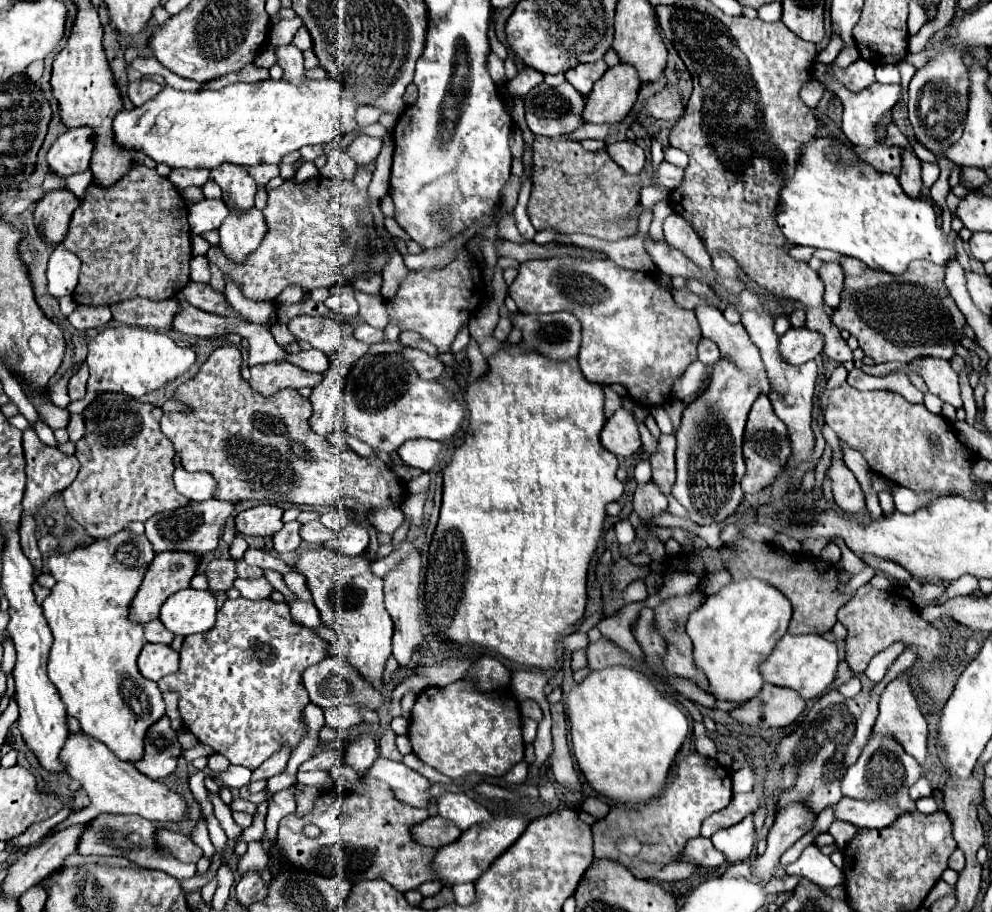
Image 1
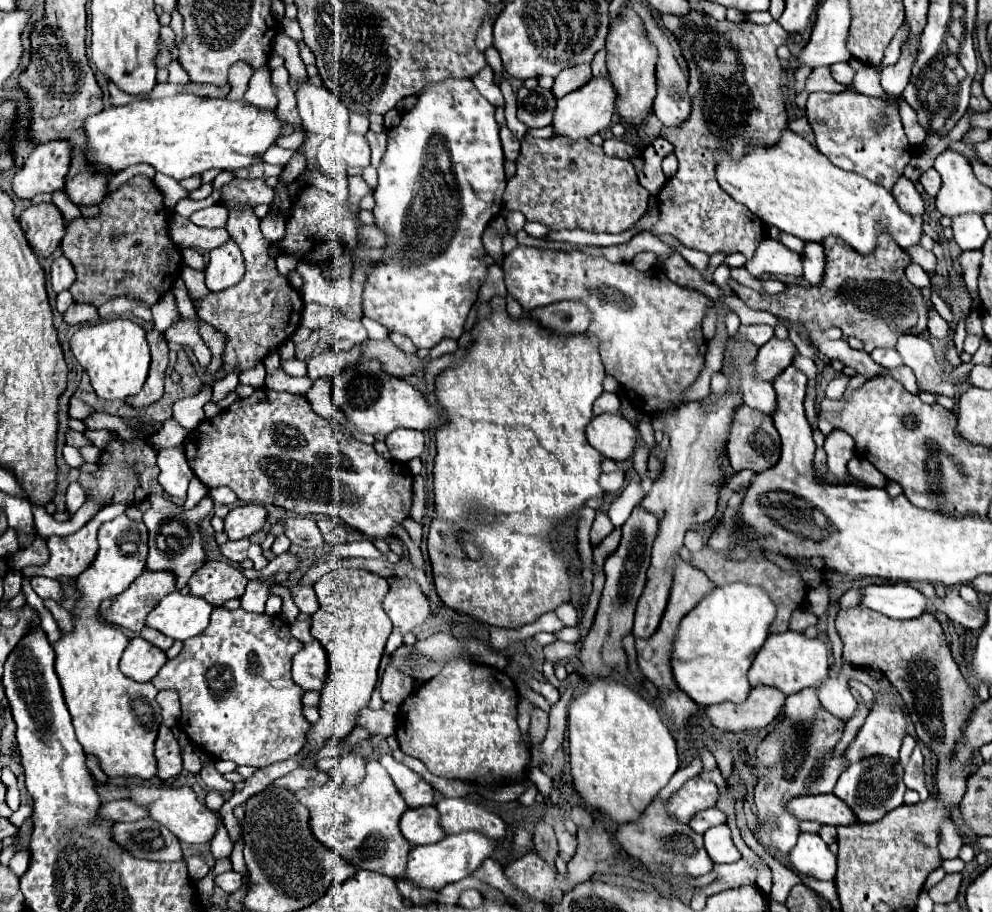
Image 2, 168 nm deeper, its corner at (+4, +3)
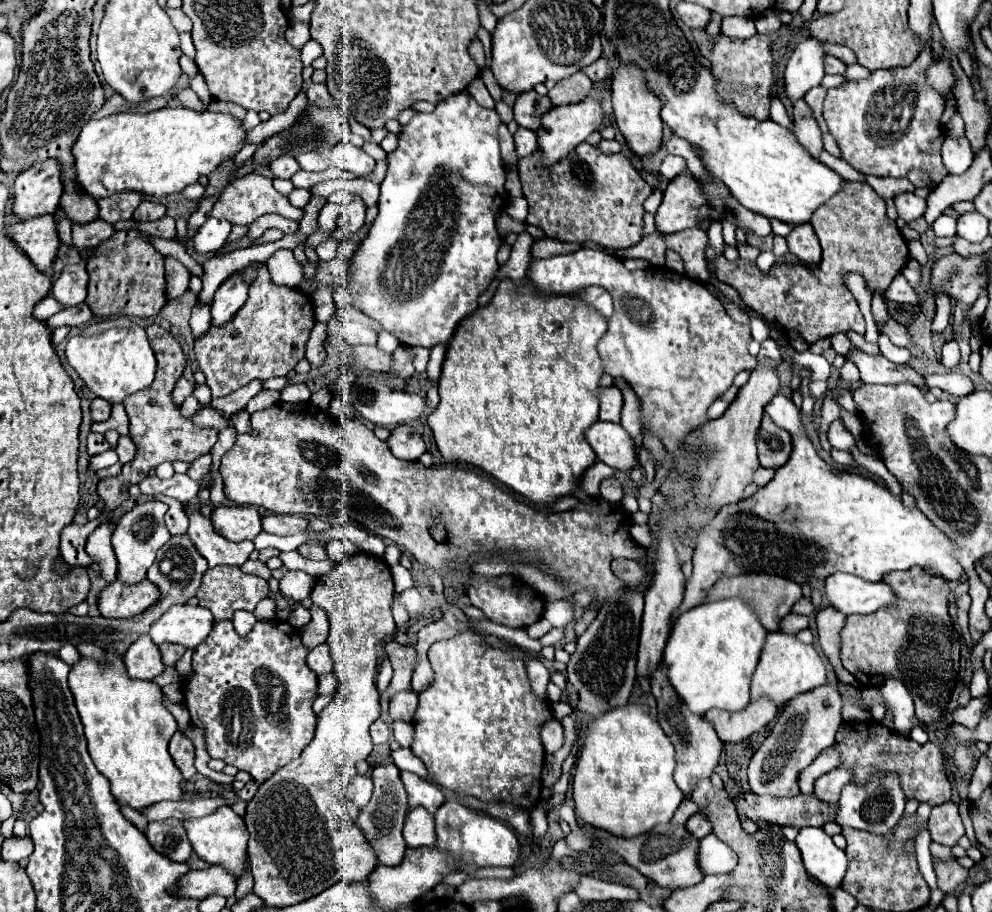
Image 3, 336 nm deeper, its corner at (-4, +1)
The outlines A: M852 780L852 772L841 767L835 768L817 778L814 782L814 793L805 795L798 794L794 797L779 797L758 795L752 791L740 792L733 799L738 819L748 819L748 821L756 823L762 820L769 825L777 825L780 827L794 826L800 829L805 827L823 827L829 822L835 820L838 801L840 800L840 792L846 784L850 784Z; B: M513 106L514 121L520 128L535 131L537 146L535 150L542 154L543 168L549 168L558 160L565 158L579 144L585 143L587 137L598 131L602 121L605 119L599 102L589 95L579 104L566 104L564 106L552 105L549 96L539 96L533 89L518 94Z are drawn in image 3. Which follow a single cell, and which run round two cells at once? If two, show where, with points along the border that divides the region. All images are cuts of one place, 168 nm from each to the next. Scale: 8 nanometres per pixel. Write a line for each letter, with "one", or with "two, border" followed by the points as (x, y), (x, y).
A: two, border (814, 793), (819, 800), (837, 805)
B: two, border (554, 107), (551, 107), (540, 117), (540, 125), (536, 131)

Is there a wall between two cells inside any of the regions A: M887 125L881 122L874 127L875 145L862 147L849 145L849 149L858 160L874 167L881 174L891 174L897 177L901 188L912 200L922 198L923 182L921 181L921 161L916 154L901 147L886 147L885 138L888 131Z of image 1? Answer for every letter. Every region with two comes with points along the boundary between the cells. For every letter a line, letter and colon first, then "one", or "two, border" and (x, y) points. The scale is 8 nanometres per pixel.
A: two, border (903, 149), (901, 151), (901, 169), (898, 177)

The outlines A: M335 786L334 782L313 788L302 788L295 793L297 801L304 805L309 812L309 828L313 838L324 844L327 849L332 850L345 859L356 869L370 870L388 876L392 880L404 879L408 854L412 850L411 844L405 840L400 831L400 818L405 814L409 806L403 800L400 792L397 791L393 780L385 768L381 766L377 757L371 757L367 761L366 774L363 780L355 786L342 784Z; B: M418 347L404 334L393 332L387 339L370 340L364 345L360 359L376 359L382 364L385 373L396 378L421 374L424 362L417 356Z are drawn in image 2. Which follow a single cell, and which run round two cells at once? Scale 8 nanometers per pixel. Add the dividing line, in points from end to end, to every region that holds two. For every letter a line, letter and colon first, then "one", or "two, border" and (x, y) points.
A: one
B: two, border (388, 336), (405, 352), (416, 353)

